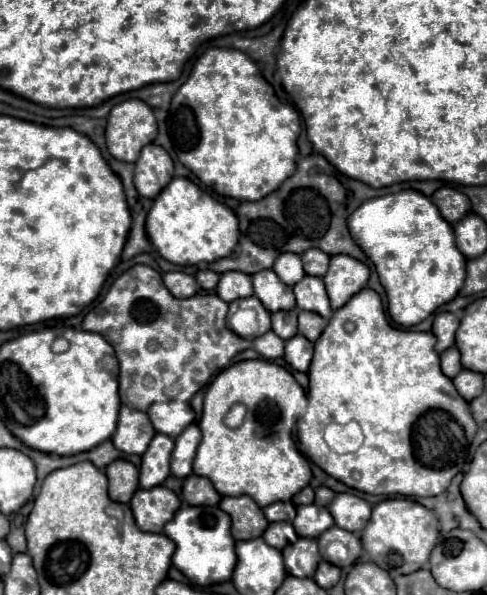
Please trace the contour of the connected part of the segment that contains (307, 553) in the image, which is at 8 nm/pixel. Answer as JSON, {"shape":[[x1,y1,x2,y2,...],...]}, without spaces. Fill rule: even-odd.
{"shape":[[299,538,295,544,283,548,283,560,287,574,297,578,311,578,321,560,317,542,309,538]]}

